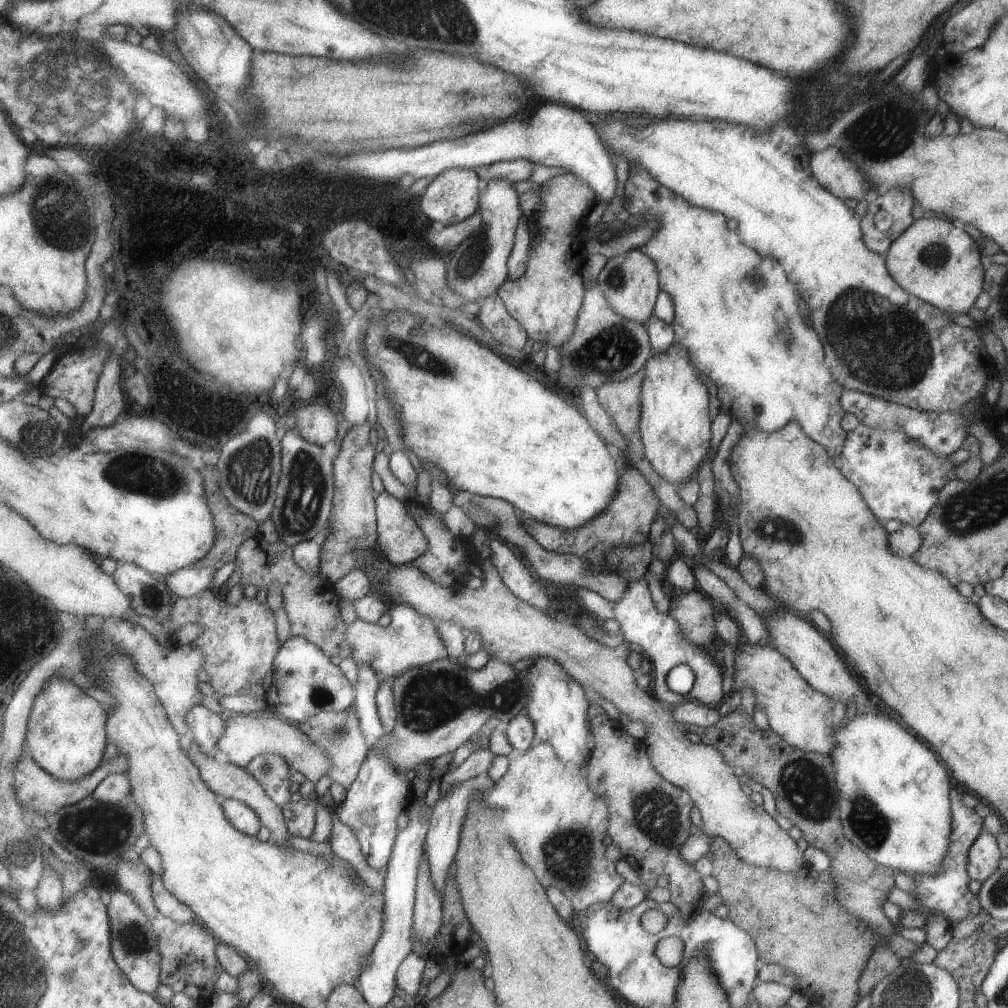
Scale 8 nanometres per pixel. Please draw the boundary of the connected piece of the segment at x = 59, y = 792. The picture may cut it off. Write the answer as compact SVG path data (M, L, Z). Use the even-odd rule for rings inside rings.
M123 753L117 754L110 763L104 762L103 765L91 775L77 781L60 780L51 772L48 772L33 757L26 755L19 760L17 764L17 793L19 801L27 808L28 811L36 812L40 815L47 816L48 813L56 814L61 808L72 806L82 802L85 798L92 796L95 790L111 774L128 773L130 768L129 758Z

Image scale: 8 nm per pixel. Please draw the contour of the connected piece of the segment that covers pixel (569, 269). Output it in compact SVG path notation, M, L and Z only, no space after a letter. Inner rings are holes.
M566 173L543 184L540 196L545 206L544 211L535 215L531 222L533 241L530 253L529 269L521 279L508 279L498 294L506 301L512 316L515 316L528 329L534 340L542 340L556 348L567 345L576 332L577 322L587 295L585 266L590 252L587 245L588 230L586 219L592 214L592 208L598 200L597 192L589 182L576 173Z

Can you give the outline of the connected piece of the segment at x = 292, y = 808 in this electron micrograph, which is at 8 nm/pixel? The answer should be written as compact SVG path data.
M302 798L284 808L290 830L294 836L312 838L319 821L319 806L320 803L317 799Z

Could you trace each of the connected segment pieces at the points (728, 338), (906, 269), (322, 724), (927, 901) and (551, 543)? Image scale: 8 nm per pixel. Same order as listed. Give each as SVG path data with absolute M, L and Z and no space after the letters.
M632 161L629 162L628 179L625 182L625 200L623 206L629 214L636 212L645 212L647 215L653 215L657 220L660 220L660 228L652 235L648 242L638 248L646 253L656 263L656 268L659 274L659 287L661 291L667 292L675 304L675 319L672 324L675 332L674 343L680 343L689 352L689 359L694 363L697 370L706 374L708 378L718 388L717 398L721 402L721 410L723 412L730 412L744 428L744 433L750 432L752 429L761 430L767 433L777 431L779 428L785 427L791 420L799 422L802 430L818 444L821 444L827 450L827 453L832 459L838 459L847 437L847 432L842 428L841 420L845 415L845 410L841 405L841 396L843 393L843 386L836 384L824 364L824 348L822 342L816 334L816 330L810 326L810 322L804 318L808 316L808 308L804 308L804 302L800 300L800 294L796 292L796 286L786 278L786 272L782 268L782 264L774 258L762 258L756 250L744 246L738 238L736 232L732 232L726 226L726 218L720 212L710 212L704 208L696 208L692 204L688 204L686 199L676 196L674 192L670 192L668 188L664 188L662 184L658 184L650 174L648 169L636 163L635 166Z
M936 214L914 216L912 224L892 242L885 255L887 271L896 284L899 284L906 292L924 299L933 307L946 313L956 312L956 314L967 314L968 310L974 306L977 296L983 291L985 268L981 258L982 253L978 242L964 231L961 224Z
M356 706L341 713L323 712L307 720L303 725L299 724L304 732L307 732L321 747L324 747L334 759L334 768L329 776L346 790L359 779L362 767L369 758L371 745L361 727L359 712Z
M952 788L949 792L951 802L952 828L949 834L950 844L947 855L941 862L941 867L935 870L935 876L932 873L911 876L915 884L914 892L911 895L916 899L921 910L904 910L901 908L900 921L904 927L908 928L926 928L925 914L943 914L949 922L949 926L954 927L962 920L974 918L978 916L981 910L981 904L978 897L970 891L968 883L967 864L969 859L969 848L978 838L978 835L984 830L982 823L984 819L976 814L974 809L966 807L962 803L962 793L956 788Z
M624 460L618 495L607 506L607 510L602 515L596 515L595 519L592 519L587 525L577 529L563 529L561 526L543 523L532 516L526 516L524 524L531 534L538 539L538 542L549 551L572 553L594 564L606 563L608 554L616 547L622 545L634 547L648 542L650 525L661 507L661 502L647 477L630 462Z

